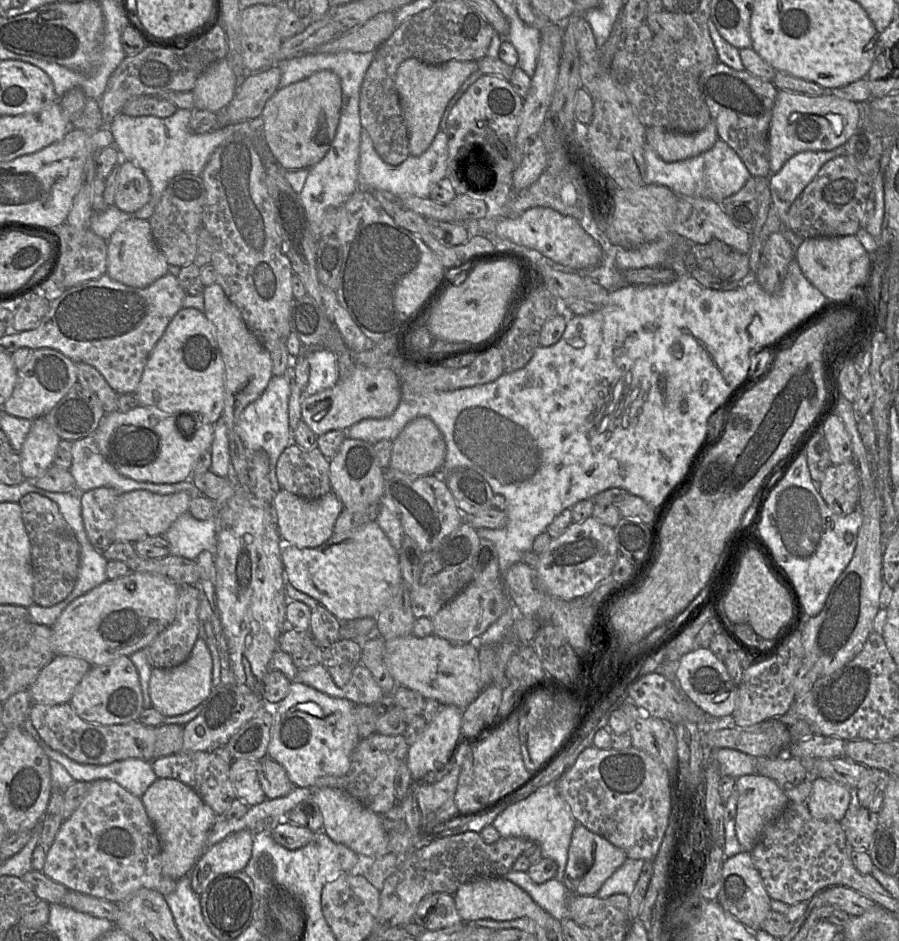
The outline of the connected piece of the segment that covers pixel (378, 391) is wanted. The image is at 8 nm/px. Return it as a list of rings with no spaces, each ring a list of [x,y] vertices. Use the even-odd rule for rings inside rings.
[[[356,366],[345,380],[319,393],[305,396],[301,402],[301,419],[316,436],[331,430],[347,430],[363,419],[382,419],[394,413],[400,403],[401,383],[397,373],[388,368]]]

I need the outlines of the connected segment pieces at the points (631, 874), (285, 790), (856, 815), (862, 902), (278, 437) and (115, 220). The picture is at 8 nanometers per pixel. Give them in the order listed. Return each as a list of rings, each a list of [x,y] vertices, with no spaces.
[[[626,859],[602,885],[596,894],[598,898],[607,898],[614,894],[629,896],[640,876],[645,861],[642,859]]]
[[[269,757],[260,761],[258,778],[267,799],[285,796],[294,788],[283,766]]]
[[[865,807],[849,809],[840,821],[850,848],[856,851],[867,851],[873,839],[878,823],[878,813]]]
[[[846,886],[830,887],[819,893],[825,905],[835,906],[850,916],[860,916],[877,905],[871,899]]]
[[[289,354],[289,367],[284,375],[272,376],[262,395],[241,412],[238,434],[246,451],[263,450],[269,457],[269,480],[276,495],[281,490],[276,476],[276,465],[282,452],[292,443],[293,432],[289,428],[289,396],[291,380],[294,380],[295,358]]]
[[[178,109],[167,118],[133,117],[120,113],[107,126],[114,138],[113,146],[117,148],[122,159],[139,167],[148,178],[151,186],[151,197],[147,204],[134,213],[123,212],[114,204],[109,205],[102,212],[93,212],[89,229],[96,235],[108,241],[123,222],[132,218],[149,220],[169,181],[182,173],[201,175],[213,151],[235,133],[242,133],[251,139],[263,157],[264,166],[265,160],[274,160],[271,158],[271,153],[263,139],[261,117],[242,123],[218,126],[205,134],[193,134],[189,130],[192,114],[193,110],[189,109]]]

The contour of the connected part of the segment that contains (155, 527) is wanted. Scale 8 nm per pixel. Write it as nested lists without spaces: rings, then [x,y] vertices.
[[[134,490],[120,494],[114,507],[114,541],[135,543],[146,537],[163,535],[181,514],[188,511],[190,500],[190,494],[185,491],[159,495]]]

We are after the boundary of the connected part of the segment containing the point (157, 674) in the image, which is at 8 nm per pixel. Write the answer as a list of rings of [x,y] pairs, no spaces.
[[[198,638],[189,658],[173,668],[153,668],[149,680],[149,696],[152,707],[163,716],[185,714],[202,704],[212,691],[213,662],[207,644]]]

